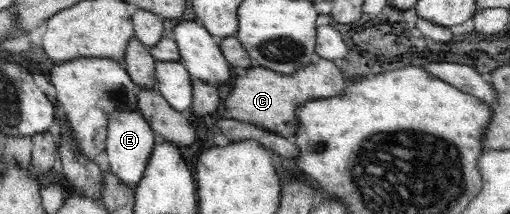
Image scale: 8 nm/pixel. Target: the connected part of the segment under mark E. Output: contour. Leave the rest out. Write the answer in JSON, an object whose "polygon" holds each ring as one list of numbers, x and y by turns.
{"polygon":[[115,111,110,120,109,136,106,139,109,168,117,178,128,184,133,190,144,175,147,163,157,144,157,134,151,129,150,122,137,111]]}

